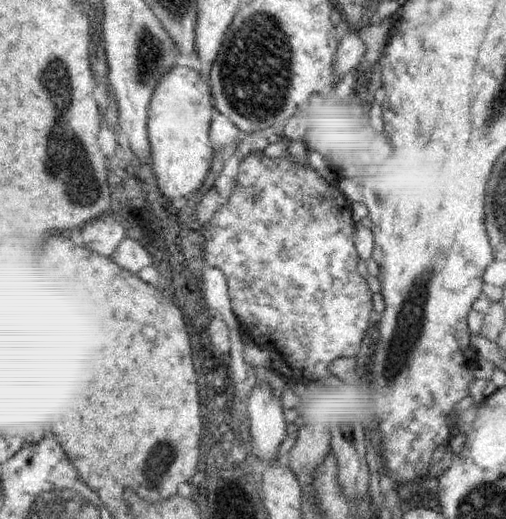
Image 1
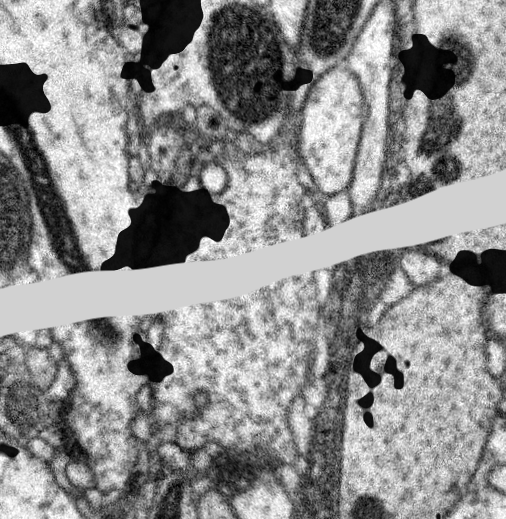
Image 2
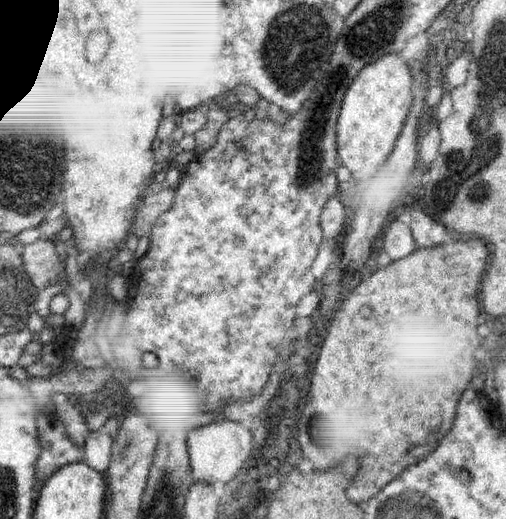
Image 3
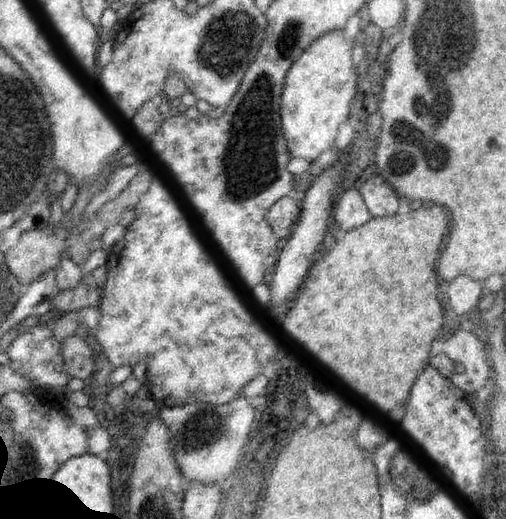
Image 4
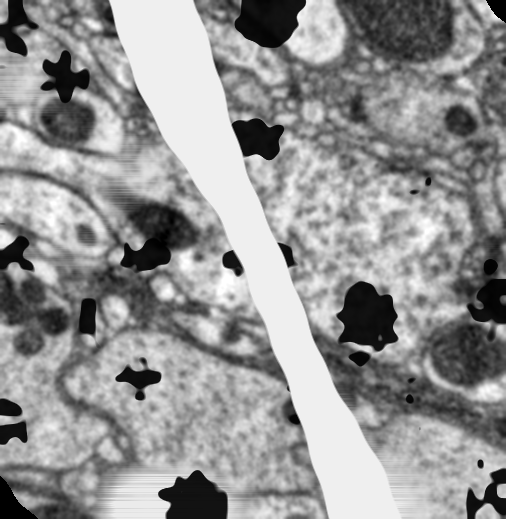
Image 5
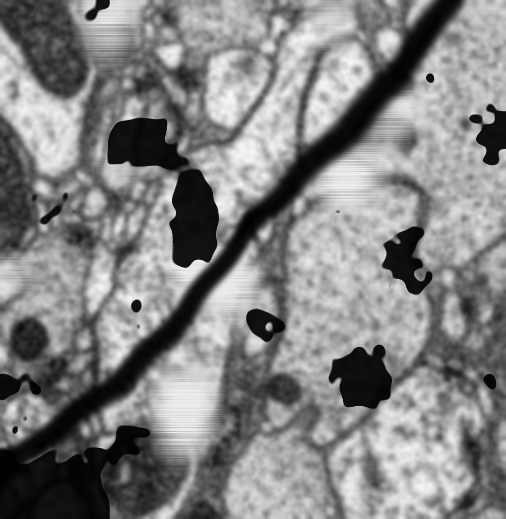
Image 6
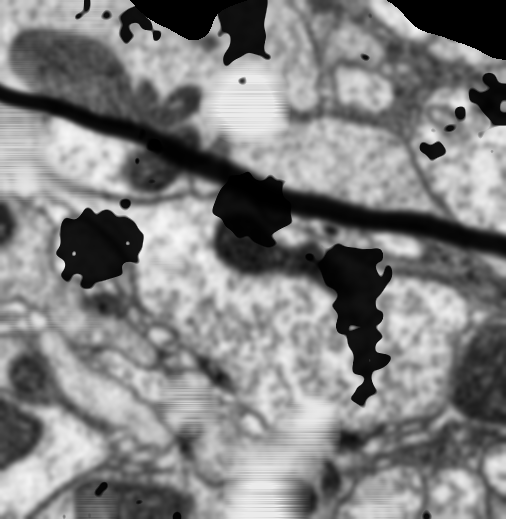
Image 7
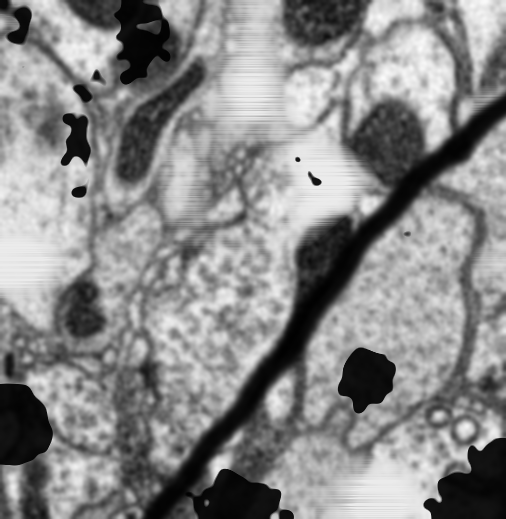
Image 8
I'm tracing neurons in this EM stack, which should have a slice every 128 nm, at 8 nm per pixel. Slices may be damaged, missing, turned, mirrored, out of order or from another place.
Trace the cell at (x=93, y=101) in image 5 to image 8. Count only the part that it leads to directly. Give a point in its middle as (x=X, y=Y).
(x=305, y=97)

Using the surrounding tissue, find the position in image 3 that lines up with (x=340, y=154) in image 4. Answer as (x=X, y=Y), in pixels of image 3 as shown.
(x=392, y=167)

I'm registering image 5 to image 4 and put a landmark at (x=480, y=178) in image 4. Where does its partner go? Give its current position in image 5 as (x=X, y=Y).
(x=22, y=392)

